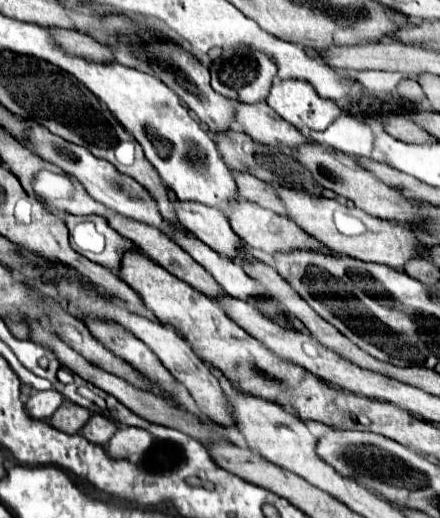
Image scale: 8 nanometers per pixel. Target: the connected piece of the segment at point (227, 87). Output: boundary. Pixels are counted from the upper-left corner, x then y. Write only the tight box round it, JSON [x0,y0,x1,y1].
[211,47,277,103]

